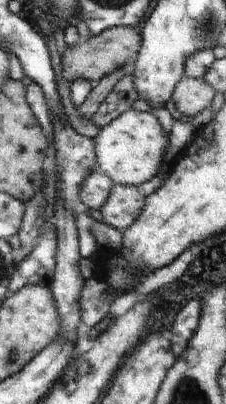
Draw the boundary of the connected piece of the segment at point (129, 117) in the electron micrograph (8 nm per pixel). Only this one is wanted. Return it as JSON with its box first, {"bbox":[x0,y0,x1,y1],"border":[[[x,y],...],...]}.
{"bbox":[95,109,169,187],"border":[[[130,109],[117,116],[110,124],[96,129],[95,155],[97,168],[113,183],[139,187],[166,168],[164,156],[169,146],[169,135],[164,132],[153,112]]]}

